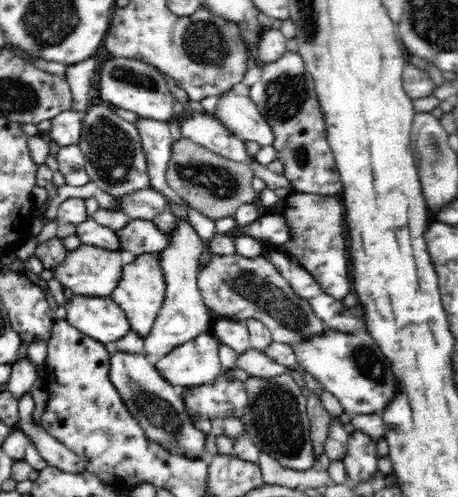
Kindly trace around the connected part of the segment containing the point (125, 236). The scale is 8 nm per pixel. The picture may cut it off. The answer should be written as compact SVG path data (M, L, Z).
M130 219L124 228L115 231L121 252L139 255L143 252L160 253L171 245L170 239L154 221Z

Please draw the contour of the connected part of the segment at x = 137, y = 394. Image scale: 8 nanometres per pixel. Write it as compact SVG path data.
M112 352L107 358L107 377L150 440L170 449L172 453L199 458L196 454L206 446L204 441L207 436L194 427L186 412L181 397L183 387L172 386L143 353Z

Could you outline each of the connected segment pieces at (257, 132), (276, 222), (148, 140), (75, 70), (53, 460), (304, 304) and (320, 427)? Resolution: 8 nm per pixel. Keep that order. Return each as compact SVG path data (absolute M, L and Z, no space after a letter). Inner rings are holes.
M230 90L217 104L216 112L222 124L230 128L240 139L257 142L260 146L273 146L276 135L272 126L248 96L238 96Z
M282 212L261 215L246 226L236 224L232 230L232 235L247 235L254 240L267 243L271 248L279 247L289 237Z
M140 118L138 122L133 124L138 129L139 138L146 153L152 188L162 192L172 200L176 194L170 191L166 185L166 177L164 176L168 160L171 157L170 151L173 141L169 124L148 118Z
M92 56L79 64L66 65L65 74L72 92L72 109L86 113L92 106L90 102L90 90L94 84L92 80L100 74L96 58Z
M30 392L19 396L20 427L36 445L42 458L54 468L68 474L86 472L86 462L72 450L68 450L61 442L50 436L43 427L34 427L30 415L34 410L34 400Z
M215 254L211 263L200 274L197 274L197 281L198 288L202 291L202 297L204 297L204 305L210 309L215 319L244 320L256 318L256 320L263 322L269 329L274 342L281 342L292 347L294 344L308 342L314 336L326 335L332 331L322 319L316 316L312 305L294 291L292 285L288 283L288 280L280 274L276 265L266 256L244 258L240 254L236 254L236 256L220 256Z
M313 394L307 398L307 413L310 423L310 440L313 446L315 460L320 460L320 456L325 453L325 444L328 440L328 430L330 430L330 414L322 404L320 399Z

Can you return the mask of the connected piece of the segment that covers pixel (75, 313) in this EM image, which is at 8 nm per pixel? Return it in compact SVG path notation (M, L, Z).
M74 296L66 309L71 326L102 344L116 342L132 331L130 319L111 296Z

